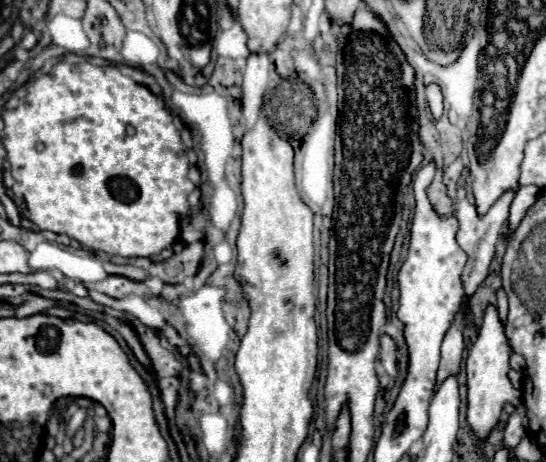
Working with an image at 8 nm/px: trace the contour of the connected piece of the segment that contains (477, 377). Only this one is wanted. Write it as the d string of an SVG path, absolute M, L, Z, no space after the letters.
M488 305L484 311L484 321L478 331L476 343L470 347L468 359L466 359L466 373L468 373L468 423L480 437L480 441L486 439L488 431L498 423L500 411L504 403L522 403L522 393L512 387L508 379L510 371L510 355L512 347L508 343L508 337L504 333L504 325L498 317L498 307Z

